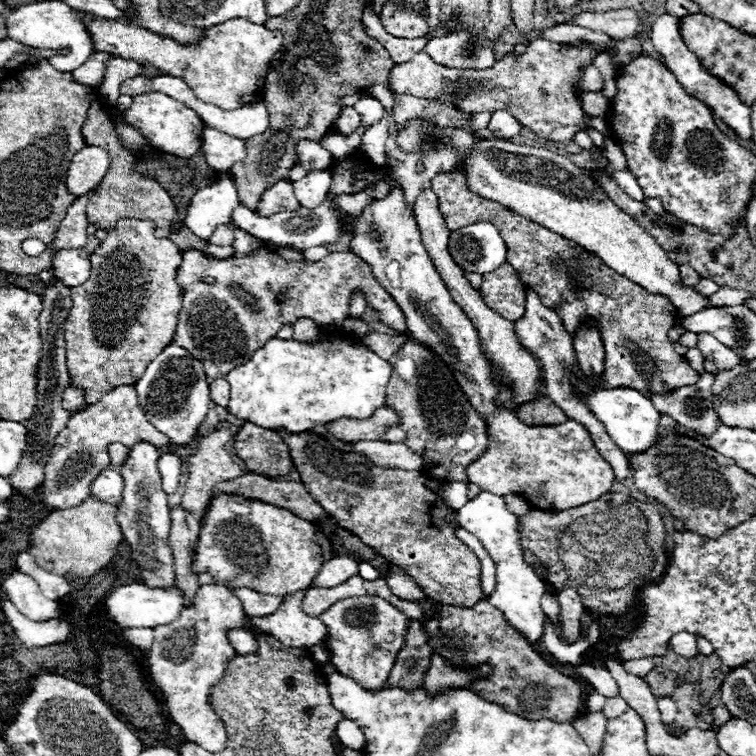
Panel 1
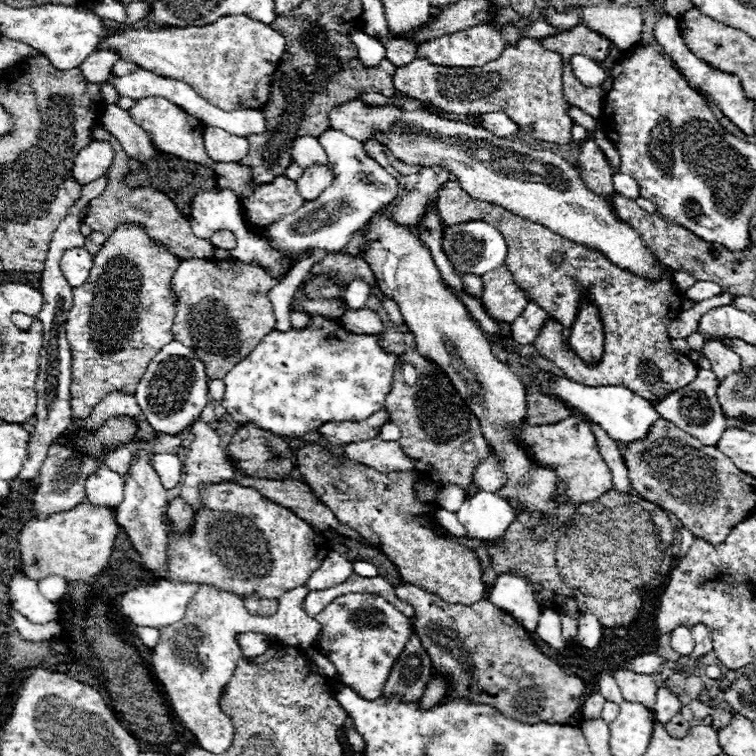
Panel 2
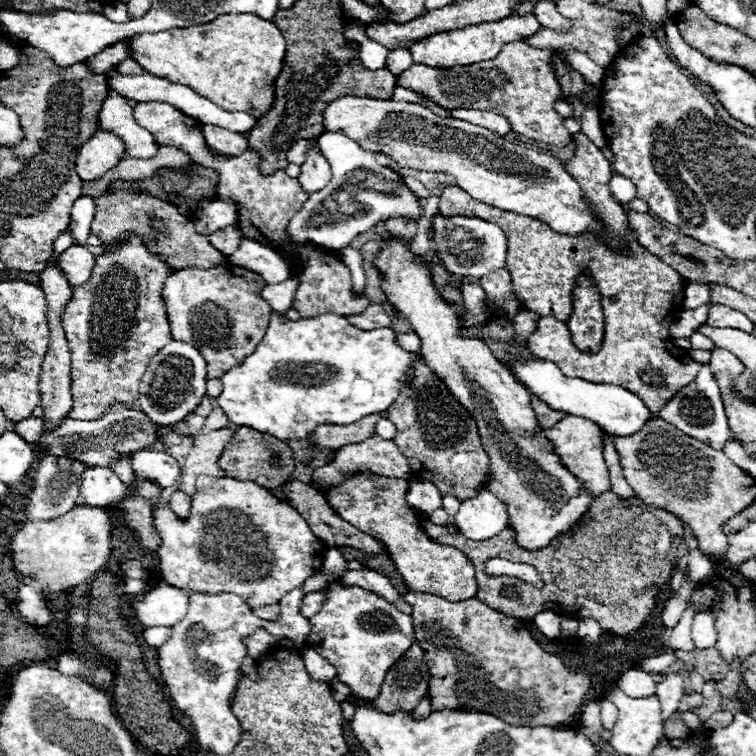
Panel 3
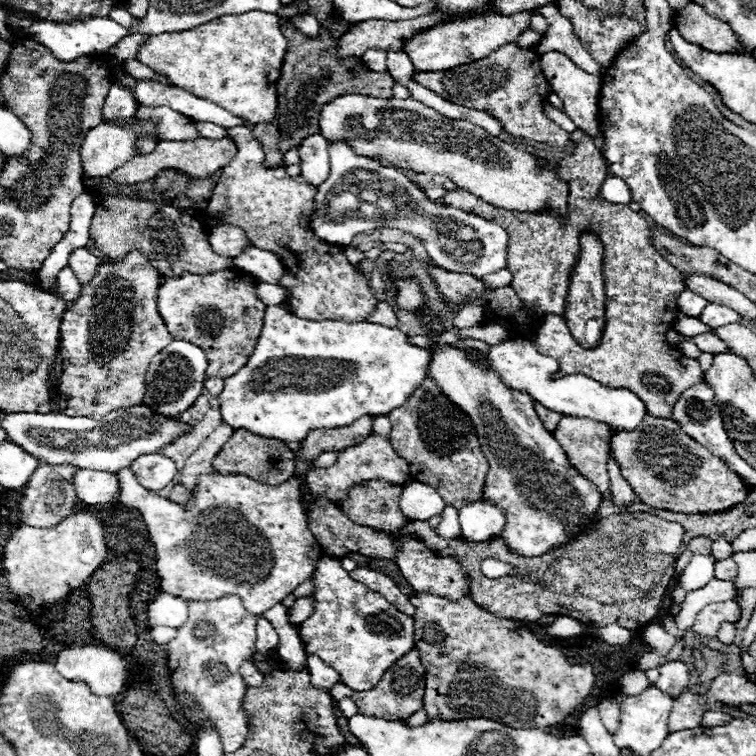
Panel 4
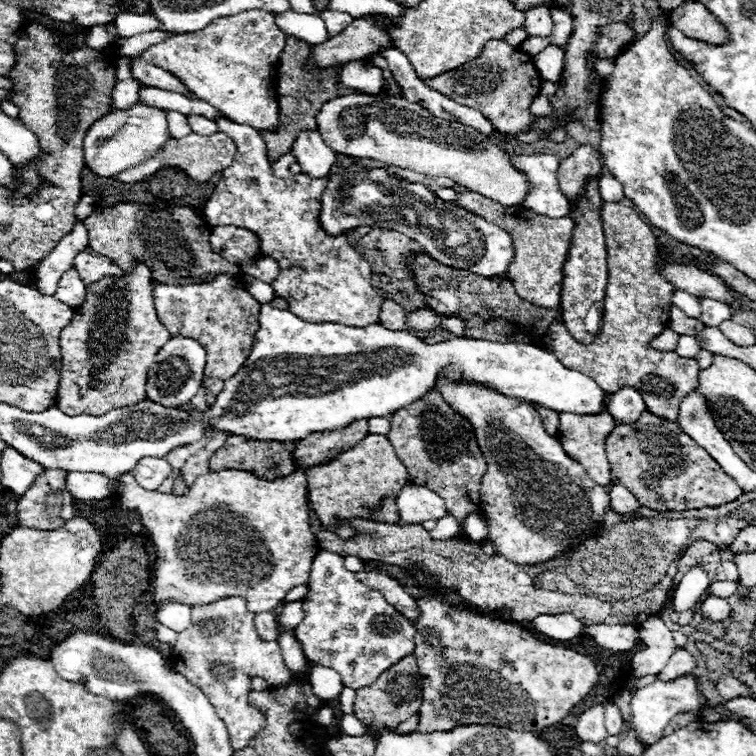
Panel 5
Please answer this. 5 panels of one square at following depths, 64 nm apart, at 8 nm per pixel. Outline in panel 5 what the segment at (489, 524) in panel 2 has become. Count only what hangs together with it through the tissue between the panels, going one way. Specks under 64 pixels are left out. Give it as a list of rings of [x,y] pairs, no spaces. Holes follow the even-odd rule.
[[[474,510],[474,512],[468,514],[468,518],[466,518],[466,526],[464,526],[464,530],[466,530],[466,538],[470,538],[470,540],[474,540],[474,542],[486,540],[486,534],[488,534],[486,528],[488,528],[488,526],[486,526],[486,518],[482,516],[480,510]]]

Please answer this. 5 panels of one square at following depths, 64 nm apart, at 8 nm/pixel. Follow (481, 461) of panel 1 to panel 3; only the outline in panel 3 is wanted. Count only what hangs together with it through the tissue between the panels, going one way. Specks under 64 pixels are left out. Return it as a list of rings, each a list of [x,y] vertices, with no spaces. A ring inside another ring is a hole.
[[[566,416],[554,428],[548,428],[544,432],[546,432],[548,440],[552,440],[564,466],[574,476],[578,476],[578,480],[592,492],[592,496],[600,496],[610,490],[610,476],[608,476],[608,468],[604,464],[604,436],[606,436],[606,432],[598,424],[594,424],[586,418]]]

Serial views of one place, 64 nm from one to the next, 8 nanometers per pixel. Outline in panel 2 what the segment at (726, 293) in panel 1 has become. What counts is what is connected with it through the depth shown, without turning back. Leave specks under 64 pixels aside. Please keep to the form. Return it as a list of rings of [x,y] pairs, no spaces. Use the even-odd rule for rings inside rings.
[[[724,292],[724,294],[718,294],[718,296],[714,296],[714,298],[708,298],[708,300],[700,302],[700,304],[696,304],[696,306],[690,308],[690,310],[684,310],[684,312],[678,316],[678,320],[674,320],[672,326],[668,328],[670,338],[686,338],[686,336],[694,334],[694,332],[698,330],[700,318],[702,318],[706,312],[710,312],[710,310],[716,308],[716,306],[726,306],[726,304],[730,304],[730,296]]]

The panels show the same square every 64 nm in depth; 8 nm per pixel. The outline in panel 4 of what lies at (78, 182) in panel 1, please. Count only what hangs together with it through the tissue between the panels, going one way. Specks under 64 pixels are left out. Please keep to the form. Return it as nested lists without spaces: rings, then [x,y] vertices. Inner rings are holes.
[[[132,116],[132,120],[124,122],[124,124],[102,122],[102,124],[90,128],[90,132],[86,134],[86,138],[82,142],[82,152],[80,152],[84,174],[88,174],[88,176],[110,176],[110,172],[114,172],[116,168],[126,164],[130,158],[138,156],[136,154],[138,134],[144,134],[154,142],[160,140],[156,134],[156,124],[154,122],[140,122],[136,116]]]

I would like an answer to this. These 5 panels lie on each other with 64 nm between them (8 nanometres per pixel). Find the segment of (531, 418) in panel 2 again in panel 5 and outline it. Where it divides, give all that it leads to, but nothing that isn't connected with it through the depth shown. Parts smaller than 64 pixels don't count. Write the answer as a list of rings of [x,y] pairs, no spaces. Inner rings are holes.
[[[536,408],[540,418],[542,418],[542,426],[546,428],[546,432],[550,432],[550,436],[556,436],[558,432],[558,412],[554,410],[548,410],[548,408]]]

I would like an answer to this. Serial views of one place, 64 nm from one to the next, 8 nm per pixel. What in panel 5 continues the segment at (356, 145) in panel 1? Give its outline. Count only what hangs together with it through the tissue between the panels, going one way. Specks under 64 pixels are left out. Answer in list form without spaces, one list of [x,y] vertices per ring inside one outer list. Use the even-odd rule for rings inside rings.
[[[348,156],[344,158],[346,160],[336,162],[332,180],[322,194],[320,222],[328,234],[348,232],[350,228],[360,226],[388,228],[420,242],[434,260],[446,266],[470,270],[486,278],[508,270],[514,258],[514,246],[506,230],[452,202],[436,198],[422,184],[392,180],[386,170],[368,170],[358,162],[348,160]]]

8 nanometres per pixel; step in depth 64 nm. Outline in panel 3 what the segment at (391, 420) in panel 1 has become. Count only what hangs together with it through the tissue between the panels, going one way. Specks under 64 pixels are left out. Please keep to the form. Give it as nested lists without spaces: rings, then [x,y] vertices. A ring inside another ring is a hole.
[[[370,414],[364,416],[362,420],[348,424],[348,426],[320,426],[318,430],[312,432],[310,440],[320,446],[320,448],[330,448],[330,450],[338,450],[346,444],[356,444],[362,442],[370,436],[376,434],[376,422],[382,418],[382,414]]]

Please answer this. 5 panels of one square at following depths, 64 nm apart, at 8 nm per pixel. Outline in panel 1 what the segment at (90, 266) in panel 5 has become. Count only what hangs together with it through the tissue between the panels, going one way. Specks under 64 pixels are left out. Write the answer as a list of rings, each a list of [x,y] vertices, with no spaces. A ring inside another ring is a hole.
[[[82,248],[62,250],[54,258],[56,276],[70,288],[84,284],[90,272],[90,256]]]

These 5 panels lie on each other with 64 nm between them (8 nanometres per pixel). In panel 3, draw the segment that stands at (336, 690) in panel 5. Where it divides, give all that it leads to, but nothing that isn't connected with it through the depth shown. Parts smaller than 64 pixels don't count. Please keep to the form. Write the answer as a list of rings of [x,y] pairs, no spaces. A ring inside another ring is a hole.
[[[306,648],[302,652],[302,660],[304,660],[306,670],[310,672],[312,680],[322,680],[326,684],[330,684],[332,680],[336,680],[338,674],[336,674],[334,666],[326,658],[322,658],[318,652],[314,652],[312,648]]]

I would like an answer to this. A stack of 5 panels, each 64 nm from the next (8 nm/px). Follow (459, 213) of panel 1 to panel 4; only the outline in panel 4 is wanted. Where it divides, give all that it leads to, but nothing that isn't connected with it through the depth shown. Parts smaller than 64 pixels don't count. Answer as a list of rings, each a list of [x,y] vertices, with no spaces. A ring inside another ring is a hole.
[[[572,134],[572,140],[580,140],[576,142],[574,154],[560,160],[556,168],[558,176],[562,176],[562,180],[568,182],[568,188],[572,188],[570,196],[574,196],[574,204],[566,218],[496,208],[466,190],[450,190],[444,196],[444,204],[494,220],[498,226],[506,228],[510,236],[508,270],[512,274],[502,270],[484,276],[482,280],[488,288],[500,288],[512,282],[510,286],[524,304],[536,312],[548,314],[564,314],[570,270],[580,248],[578,236],[582,230],[594,228],[604,244],[606,324],[600,344],[592,349],[578,346],[562,316],[548,316],[542,328],[538,328],[532,344],[538,352],[554,356],[566,374],[578,372],[590,376],[600,384],[606,384],[606,388],[630,388],[642,398],[648,414],[670,418],[678,396],[702,376],[698,360],[684,358],[678,348],[664,342],[664,334],[672,328],[678,312],[676,298],[684,288],[680,272],[654,250],[650,244],[650,226],[638,212],[600,198],[600,184],[608,174],[602,152],[582,134]]]

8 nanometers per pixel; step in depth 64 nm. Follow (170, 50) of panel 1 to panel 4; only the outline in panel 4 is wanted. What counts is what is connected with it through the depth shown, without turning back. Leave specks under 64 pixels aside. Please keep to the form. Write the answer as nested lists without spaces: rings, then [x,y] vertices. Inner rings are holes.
[[[252,10],[220,16],[192,30],[150,36],[138,50],[138,60],[168,76],[172,84],[190,88],[196,96],[222,104],[222,108],[234,112],[234,116],[242,116],[248,124],[268,124],[274,120],[278,108],[276,80],[280,76],[286,44],[278,16]]]

